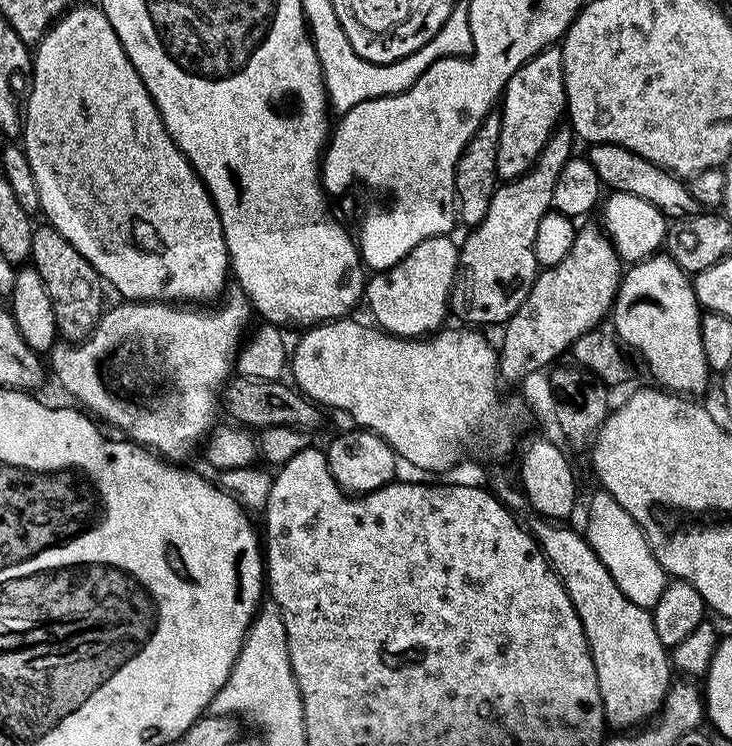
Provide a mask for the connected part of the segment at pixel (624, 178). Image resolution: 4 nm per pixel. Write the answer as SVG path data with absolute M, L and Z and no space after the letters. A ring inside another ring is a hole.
M594 144L587 150L586 159L590 166L594 166L594 174L598 174L605 189L634 194L634 198L646 198L646 202L658 206L658 210L672 220L696 215L698 205L694 202L694 194L690 194L687 183L681 177L617 144Z

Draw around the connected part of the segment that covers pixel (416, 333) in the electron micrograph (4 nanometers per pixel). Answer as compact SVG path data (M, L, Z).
M441 234L434 238L426 238L426 242L418 242L402 262L390 266L384 272L377 272L369 275L366 280L366 287L363 299L368 300L368 308L372 311L372 316L377 325L383 331L392 336L406 336L409 338L423 338L439 329L445 323L444 315L449 315L448 295L452 292L454 278L456 277L456 267L460 261L460 250L457 241L452 241L453 237L448 234Z

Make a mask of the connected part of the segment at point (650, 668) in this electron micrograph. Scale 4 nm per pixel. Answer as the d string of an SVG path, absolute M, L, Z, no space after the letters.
M533 519L530 531L537 544L544 549L548 565L556 571L562 586L570 594L570 602L574 602L574 610L584 627L586 642L590 646L590 654L594 658L594 670L598 670L598 690L602 694L604 719L607 727L612 730L635 730L647 725L652 717L659 712L668 693L668 685L674 679L674 669L669 649L664 647L662 638L658 638L658 630L654 630L651 611L626 598L622 590L618 590L618 582L610 578L610 570L602 566L602 558L594 554L588 545L587 535L575 532L564 522Z

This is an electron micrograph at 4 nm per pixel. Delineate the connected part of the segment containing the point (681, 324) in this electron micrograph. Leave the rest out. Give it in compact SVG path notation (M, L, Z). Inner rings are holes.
M667 254L648 256L644 260L635 261L632 268L623 273L620 288L616 291L616 301L610 313L611 327L616 338L625 349L637 352L644 359L648 372L659 387L677 394L696 394L708 384L710 369L706 362L706 350L702 348L702 330L700 317L702 309L696 300L696 292L692 288L689 273L683 272Z

